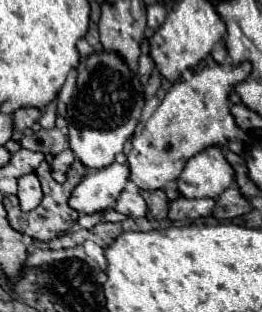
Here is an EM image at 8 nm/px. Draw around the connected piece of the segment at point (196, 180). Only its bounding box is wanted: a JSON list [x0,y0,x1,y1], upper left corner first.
[177,146,235,198]

